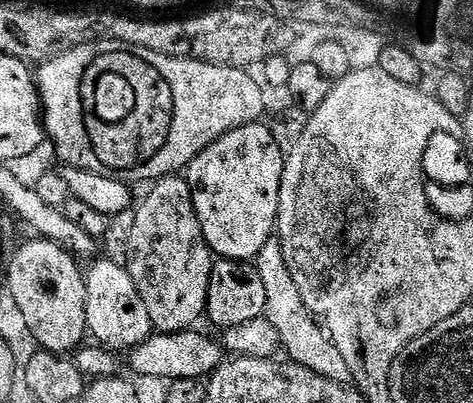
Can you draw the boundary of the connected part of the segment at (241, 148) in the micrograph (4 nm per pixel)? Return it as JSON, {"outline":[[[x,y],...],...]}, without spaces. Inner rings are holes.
{"outline":[[[260,121],[240,126],[215,140],[187,167],[187,183],[197,184],[193,200],[199,202],[199,212],[225,212],[225,208],[251,208],[263,222],[277,220],[281,203],[281,185],[285,171],[286,151],[278,152],[272,138],[266,134],[267,125]],[[253,158],[261,158],[261,166],[255,166]],[[217,208],[217,210],[215,210]]]}

